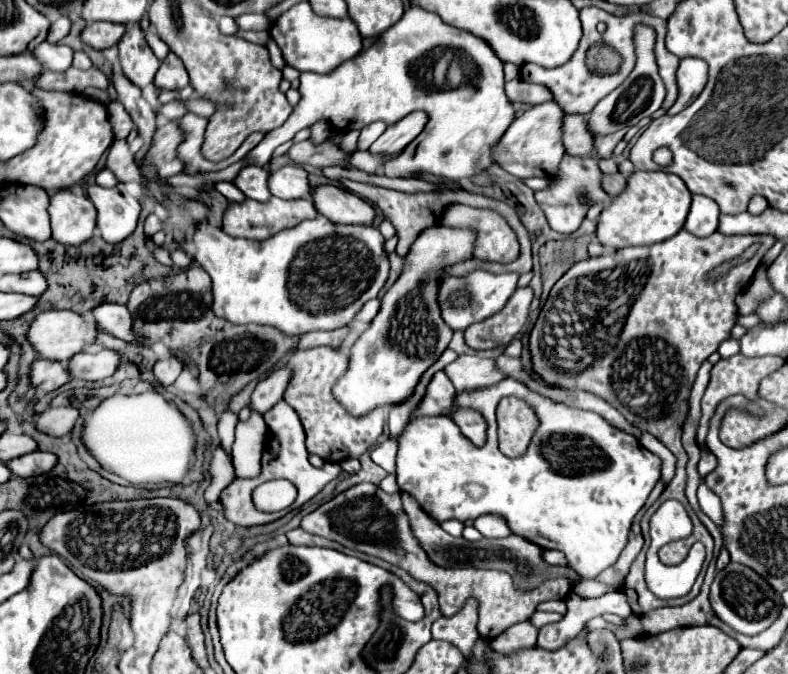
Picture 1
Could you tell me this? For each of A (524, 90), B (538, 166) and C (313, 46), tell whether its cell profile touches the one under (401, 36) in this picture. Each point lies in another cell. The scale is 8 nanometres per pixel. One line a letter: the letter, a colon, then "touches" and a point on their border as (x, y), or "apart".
A: touches (506, 94)
B: touches (498, 138)
C: touches (330, 70)

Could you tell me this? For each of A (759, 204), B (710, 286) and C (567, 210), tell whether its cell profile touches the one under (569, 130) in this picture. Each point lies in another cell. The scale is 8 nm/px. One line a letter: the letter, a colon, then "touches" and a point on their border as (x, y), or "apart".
A: apart
B: apart
C: touches (583, 153)

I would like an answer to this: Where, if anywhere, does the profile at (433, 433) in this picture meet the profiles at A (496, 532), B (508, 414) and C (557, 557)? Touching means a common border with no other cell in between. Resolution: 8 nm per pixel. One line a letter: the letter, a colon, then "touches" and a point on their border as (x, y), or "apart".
A: touches (499, 516)
B: touches (496, 425)
C: touches (561, 552)

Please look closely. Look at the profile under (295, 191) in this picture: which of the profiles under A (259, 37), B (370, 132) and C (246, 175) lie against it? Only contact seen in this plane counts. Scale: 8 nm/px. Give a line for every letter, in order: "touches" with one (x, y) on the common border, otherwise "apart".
A: apart
B: apart
C: touches (267, 185)

